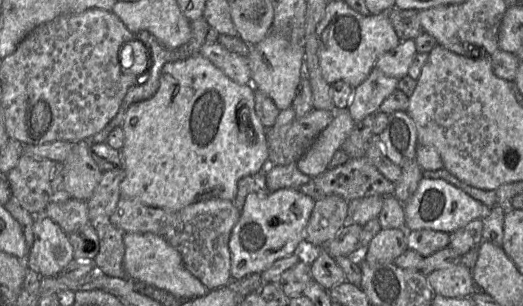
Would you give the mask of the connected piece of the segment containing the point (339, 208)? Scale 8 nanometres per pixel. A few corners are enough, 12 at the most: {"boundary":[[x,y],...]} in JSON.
{"boundary":[[315,201],[304,242],[322,247],[349,222],[348,201]]}

